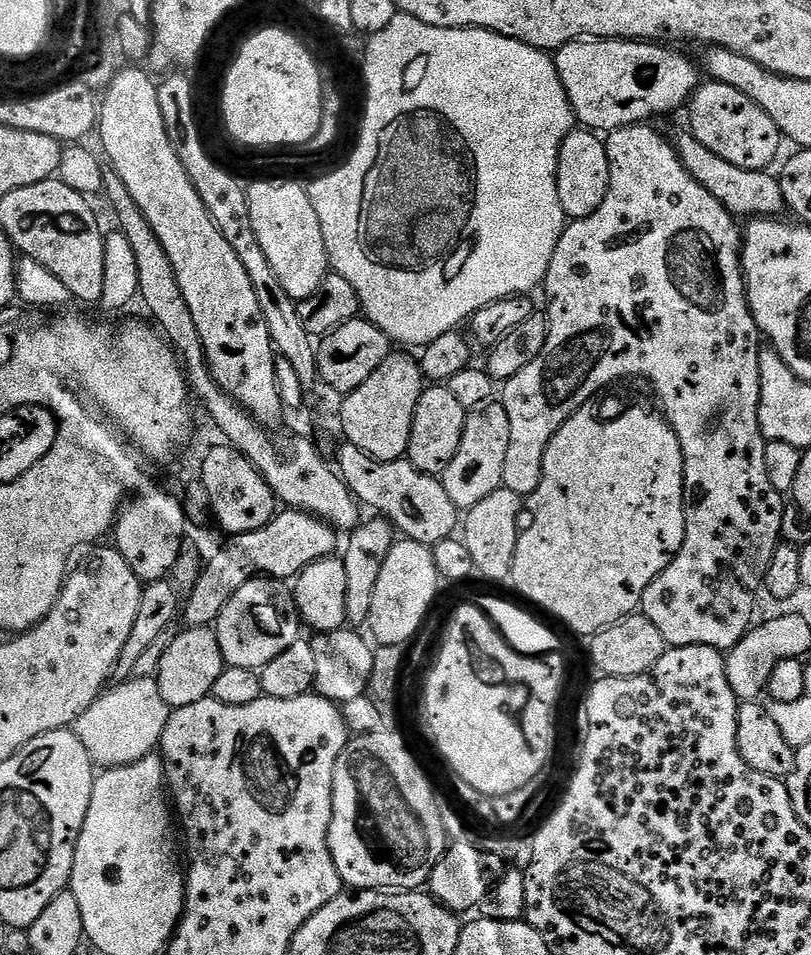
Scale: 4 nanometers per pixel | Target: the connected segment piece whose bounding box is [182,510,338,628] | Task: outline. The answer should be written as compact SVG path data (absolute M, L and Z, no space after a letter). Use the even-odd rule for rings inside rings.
M280 510L272 521L262 526L262 530L225 539L225 544L212 557L207 557L200 576L187 593L182 606L183 623L189 628L215 625L226 602L230 602L230 598L234 598L234 594L242 590L246 582L259 576L281 582L291 581L302 570L306 570L306 566L333 555L337 551L336 536L337 529L318 516L311 516L309 512Z

